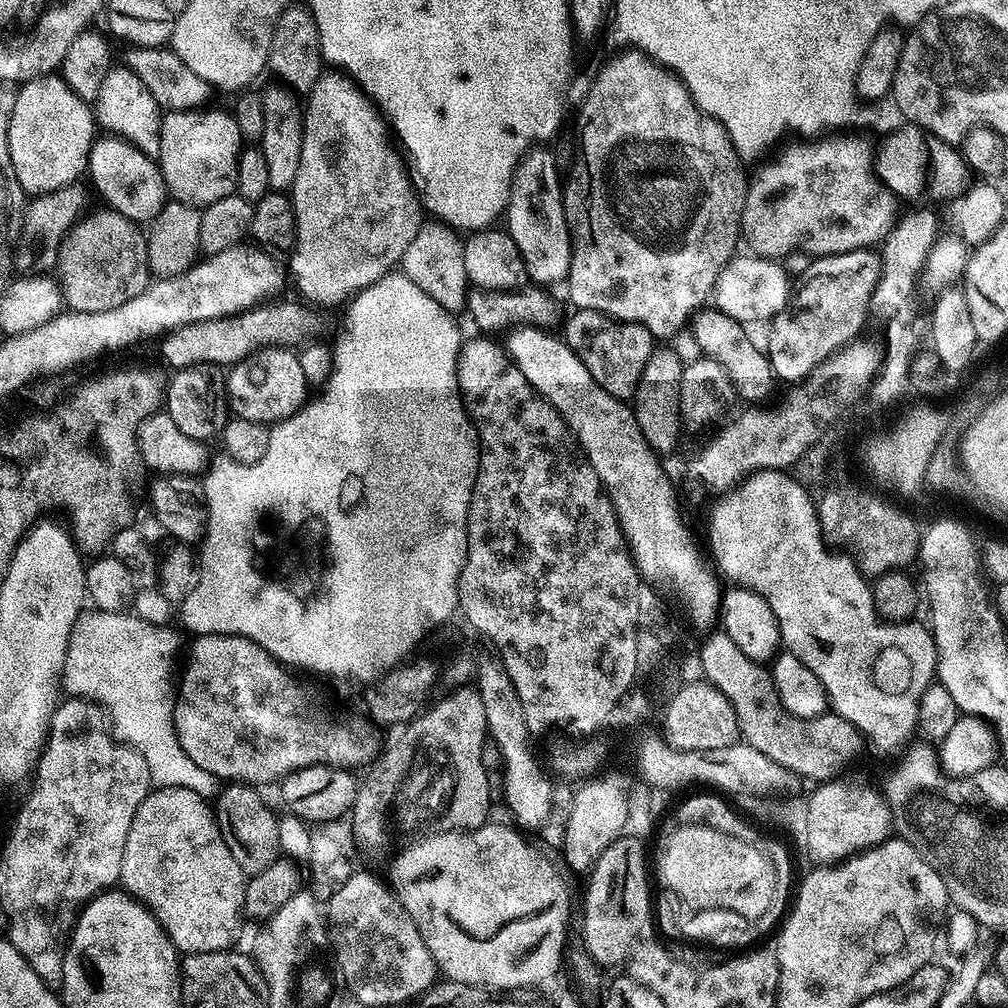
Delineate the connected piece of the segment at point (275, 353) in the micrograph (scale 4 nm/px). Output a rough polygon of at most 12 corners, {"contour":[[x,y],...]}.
{"contour":[[287,347],[226,372],[231,411],[269,426],[303,408],[310,385]]}

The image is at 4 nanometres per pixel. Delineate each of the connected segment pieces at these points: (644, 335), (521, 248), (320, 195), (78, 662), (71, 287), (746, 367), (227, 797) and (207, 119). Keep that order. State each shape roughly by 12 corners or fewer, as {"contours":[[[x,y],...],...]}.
{"contours":[[[577,308],[562,339],[627,401],[654,351],[641,324]],[[548,156],[512,173],[506,231],[527,279],[568,275],[562,180]],[[349,81],[307,95],[288,260],[320,308],[401,263],[422,208]],[[127,611],[77,623],[63,691],[106,709],[156,788],[216,777],[174,730],[171,627]],[[111,210],[72,229],[58,283],[74,312],[150,283],[148,241]],[[701,310],[692,336],[726,370],[741,401],[771,397],[767,355],[749,329]],[[228,782],[218,830],[246,874],[282,856],[281,821],[259,787]],[[231,111],[164,112],[167,195],[207,206],[236,192]]]}

